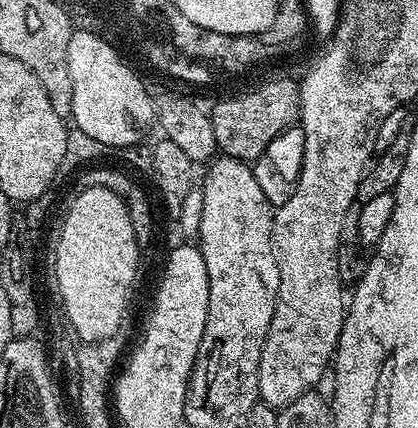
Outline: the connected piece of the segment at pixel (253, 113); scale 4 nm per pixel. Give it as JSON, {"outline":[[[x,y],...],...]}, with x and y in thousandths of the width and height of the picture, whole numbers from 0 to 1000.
{"outline":[[[656,192],[653,199],[624,203],[593,229],[541,238],[536,248],[512,245],[505,273],[512,294],[519,348],[541,369],[569,369],[574,379],[598,383],[677,308],[703,292],[720,271],[720,215],[703,210],[691,192]]]}

